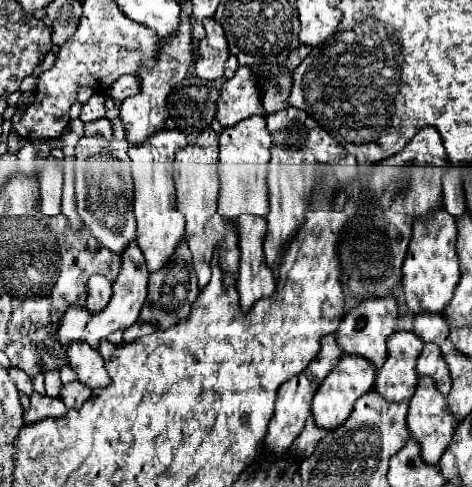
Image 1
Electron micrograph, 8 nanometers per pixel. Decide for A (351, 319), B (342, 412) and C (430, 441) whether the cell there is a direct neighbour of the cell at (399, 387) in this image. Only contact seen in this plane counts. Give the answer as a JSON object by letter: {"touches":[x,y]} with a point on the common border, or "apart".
{"A":{"touches":[386,349]},"B":{"touches":[375,378]},"C":{"touches":[415,387]}}

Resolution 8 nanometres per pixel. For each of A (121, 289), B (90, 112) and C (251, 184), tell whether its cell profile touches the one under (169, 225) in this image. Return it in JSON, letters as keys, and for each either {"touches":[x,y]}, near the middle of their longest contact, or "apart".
{"A":{"touches":[143,256]},"B":"apart","C":"apart"}

